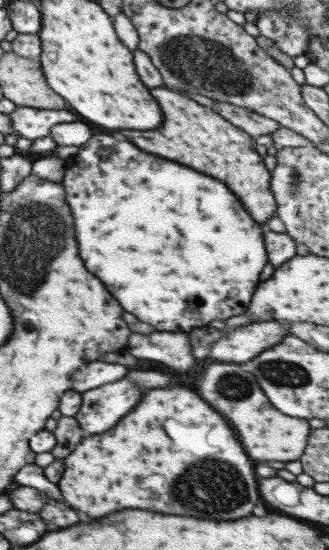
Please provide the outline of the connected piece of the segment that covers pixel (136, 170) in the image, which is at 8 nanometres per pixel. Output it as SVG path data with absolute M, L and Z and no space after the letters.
M94 134L76 156L72 155L67 158L64 176L59 183L64 187L64 202L68 202L72 216L74 216L74 236L76 236L78 252L80 252L80 258L86 270L92 272L106 286L106 290L118 300L124 312L134 314L140 322L146 322L154 330L160 330L160 332L188 333L192 328L204 326L211 320L224 321L230 316L238 316L248 308L248 302L254 292L254 286L258 284L260 272L268 262L266 252L264 252L262 228L244 212L242 204L222 182L216 182L214 178L208 178L176 162L168 162L164 158L146 154L138 150L136 146L132 146L130 142L114 140L112 136L106 136L106 134Z

